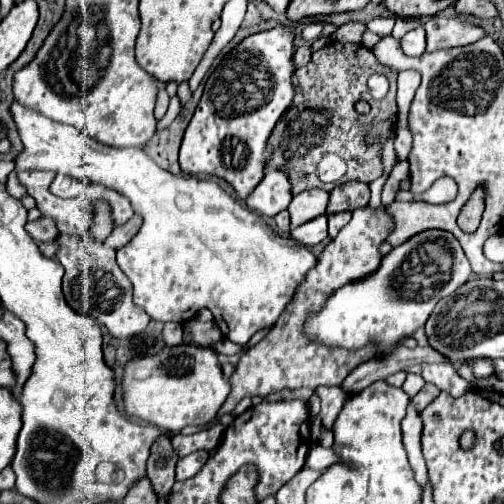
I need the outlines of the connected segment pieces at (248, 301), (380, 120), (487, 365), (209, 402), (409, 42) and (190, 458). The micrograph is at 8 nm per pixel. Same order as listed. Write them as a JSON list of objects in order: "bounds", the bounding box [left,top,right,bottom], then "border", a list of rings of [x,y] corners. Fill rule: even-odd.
[{"bounds":[10,101,316,347],"border":[[[12,101],[10,113],[24,138],[24,150],[14,159],[16,171],[52,169],[78,181],[86,179],[106,185],[126,195],[134,211],[144,217],[144,223],[134,239],[118,251],[118,265],[134,285],[134,305],[142,307],[154,321],[184,323],[190,321],[198,309],[206,307],[212,311],[222,335],[244,347],[258,329],[272,327],[276,323],[280,313],[292,301],[306,271],[316,265],[316,257],[310,249],[294,239],[274,233],[258,213],[240,205],[216,181],[174,175],[158,167],[140,147],[118,149],[102,145],[90,139],[84,131],[46,119],[42,113],[20,105],[18,101]]]},{"bounds":[270,41,398,195],"border":[[[330,41],[324,49],[314,51],[310,63],[296,69],[294,85],[302,91],[302,103],[290,107],[280,123],[270,135],[272,161],[278,169],[288,171],[292,181],[292,193],[298,195],[306,189],[322,187],[332,191],[338,183],[322,183],[316,177],[318,161],[328,153],[338,153],[348,163],[348,173],[344,181],[364,181],[372,183],[384,171],[382,147],[390,137],[394,123],[398,121],[396,107],[396,71],[378,63],[374,53],[358,43],[338,43]],[[372,73],[384,73],[390,77],[390,91],[382,101],[372,99],[366,81]],[[358,101],[370,103],[370,113],[356,113],[354,105]]]},{"bounds":[472,359,494,379],"border":[[[480,359],[472,365],[472,373],[476,379],[486,379],[494,375],[494,363],[490,359]]]},{"bounds":[122,345,230,431],"border":[[[178,345],[168,347],[158,355],[146,355],[130,361],[122,375],[126,413],[158,425],[168,431],[180,431],[186,425],[208,425],[214,421],[218,407],[230,393],[230,383],[224,379],[216,353],[210,347]]]},{"bounds":[400,27,426,57],"border":[[[416,27],[416,29],[412,29],[410,33],[406,33],[406,35],[400,39],[400,43],[402,43],[402,51],[404,51],[406,55],[412,55],[412,57],[422,55],[424,49],[426,49],[424,27]]]},{"bounds":[176,451,208,481],"border":[[[196,451],[196,453],[182,457],[176,465],[176,481],[184,481],[184,479],[194,477],[202,469],[206,459],[208,459],[208,451]]]}]

